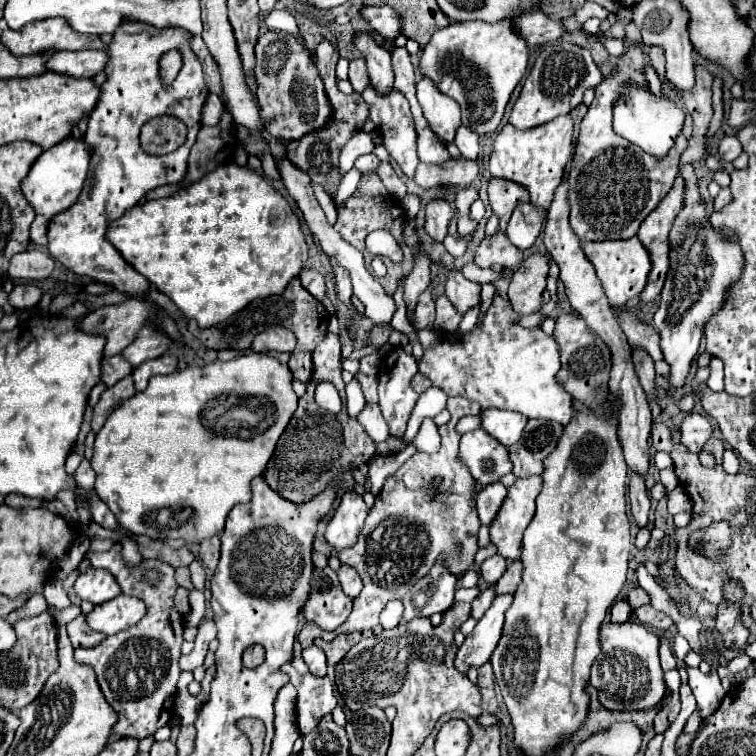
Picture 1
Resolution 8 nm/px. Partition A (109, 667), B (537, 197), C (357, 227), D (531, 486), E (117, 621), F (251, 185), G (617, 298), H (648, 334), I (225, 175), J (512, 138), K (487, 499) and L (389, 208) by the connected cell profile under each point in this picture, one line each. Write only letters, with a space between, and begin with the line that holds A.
A
B J
C L
D
E
F I
G
H
K

